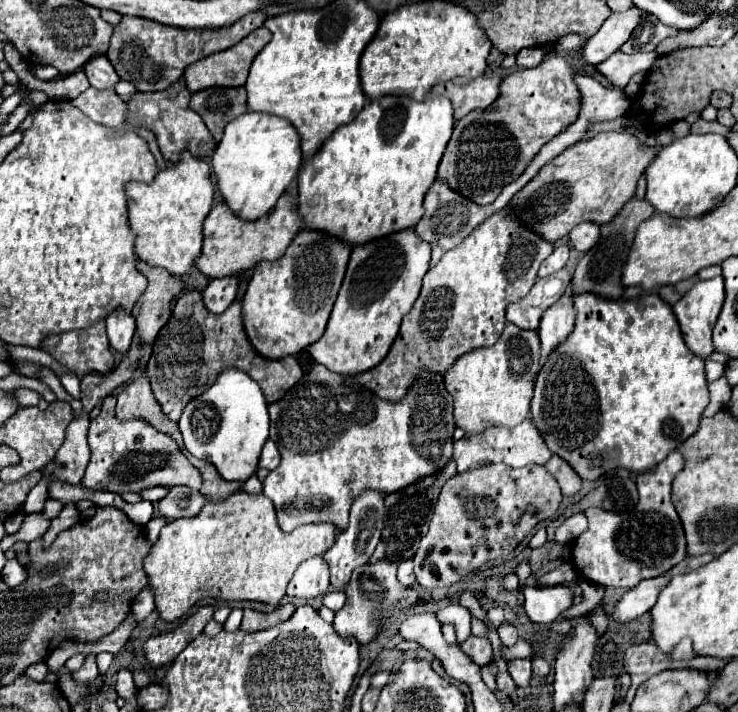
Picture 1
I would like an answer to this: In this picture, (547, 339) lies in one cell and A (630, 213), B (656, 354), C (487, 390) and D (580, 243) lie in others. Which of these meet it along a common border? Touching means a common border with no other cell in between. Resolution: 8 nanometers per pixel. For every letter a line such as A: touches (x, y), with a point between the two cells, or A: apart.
A: touches (571, 292)
B: touches (566, 338)
C: touches (540, 348)
D: apart

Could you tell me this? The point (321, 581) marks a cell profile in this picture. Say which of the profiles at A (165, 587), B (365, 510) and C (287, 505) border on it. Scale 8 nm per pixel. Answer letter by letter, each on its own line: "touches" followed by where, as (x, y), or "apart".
A: touches (297, 568)
B: touches (329, 571)
C: apart

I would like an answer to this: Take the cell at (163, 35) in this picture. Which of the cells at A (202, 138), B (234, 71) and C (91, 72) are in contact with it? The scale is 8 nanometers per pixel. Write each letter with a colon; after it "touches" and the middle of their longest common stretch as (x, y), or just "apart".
A: touches (160, 90)
B: touches (220, 50)
C: touches (112, 66)

